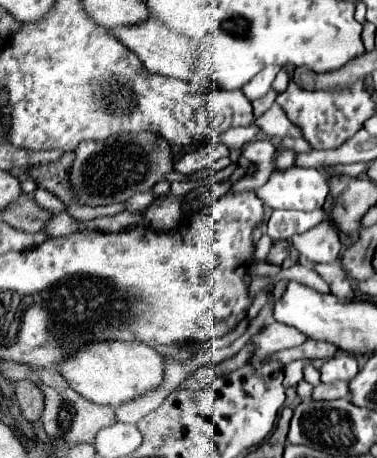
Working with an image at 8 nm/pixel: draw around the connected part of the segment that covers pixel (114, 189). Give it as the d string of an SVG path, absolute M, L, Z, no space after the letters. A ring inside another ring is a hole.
M119 132L107 140L85 140L75 150L69 184L79 204L103 206L125 202L133 192L151 190L173 168L171 146L161 136L149 132ZM131 174L139 174L137 178Z

